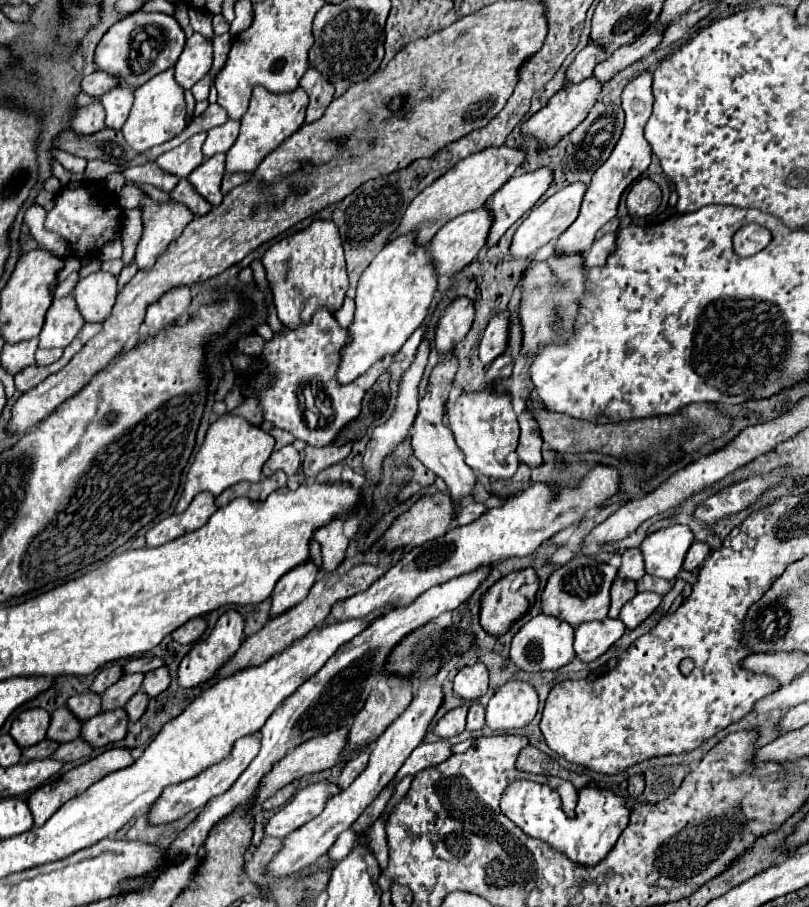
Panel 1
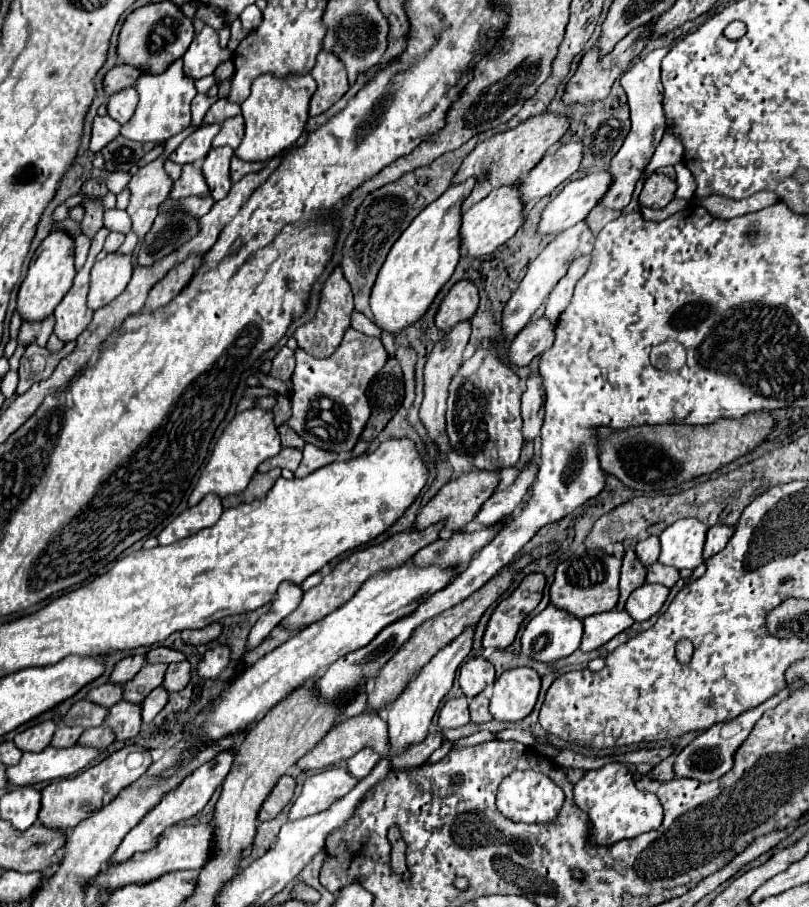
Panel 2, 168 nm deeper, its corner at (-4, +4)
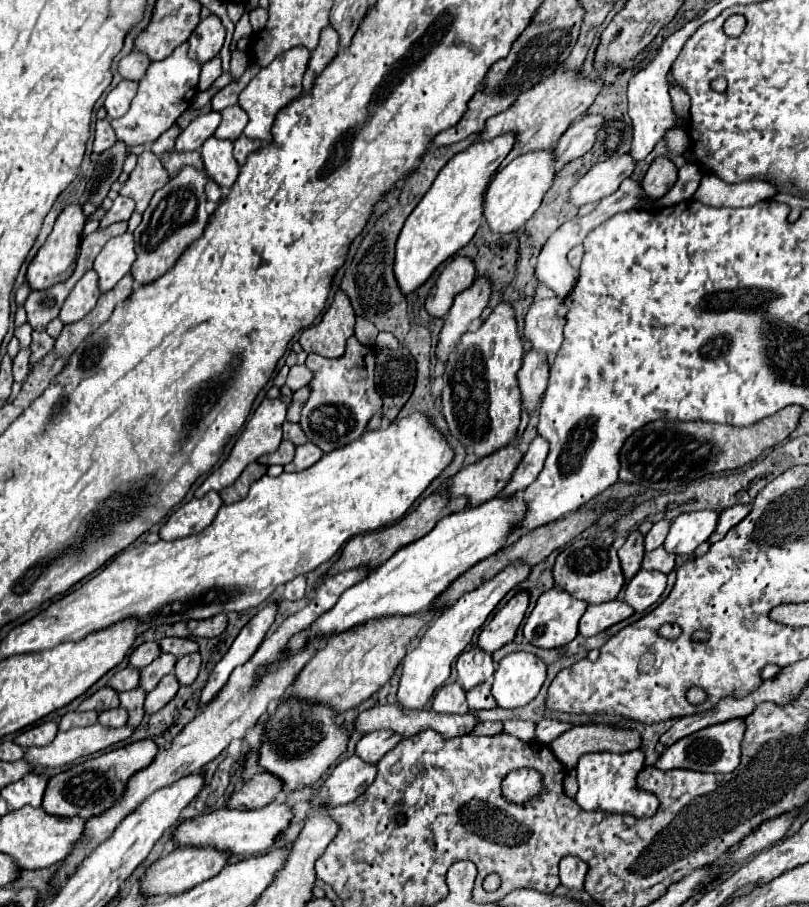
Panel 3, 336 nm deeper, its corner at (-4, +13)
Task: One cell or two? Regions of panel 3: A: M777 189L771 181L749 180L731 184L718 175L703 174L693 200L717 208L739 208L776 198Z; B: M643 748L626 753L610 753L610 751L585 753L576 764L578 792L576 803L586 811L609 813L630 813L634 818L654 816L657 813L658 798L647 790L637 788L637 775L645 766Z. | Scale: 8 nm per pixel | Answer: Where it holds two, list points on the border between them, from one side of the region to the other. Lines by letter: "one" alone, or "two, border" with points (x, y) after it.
A: one
B: one

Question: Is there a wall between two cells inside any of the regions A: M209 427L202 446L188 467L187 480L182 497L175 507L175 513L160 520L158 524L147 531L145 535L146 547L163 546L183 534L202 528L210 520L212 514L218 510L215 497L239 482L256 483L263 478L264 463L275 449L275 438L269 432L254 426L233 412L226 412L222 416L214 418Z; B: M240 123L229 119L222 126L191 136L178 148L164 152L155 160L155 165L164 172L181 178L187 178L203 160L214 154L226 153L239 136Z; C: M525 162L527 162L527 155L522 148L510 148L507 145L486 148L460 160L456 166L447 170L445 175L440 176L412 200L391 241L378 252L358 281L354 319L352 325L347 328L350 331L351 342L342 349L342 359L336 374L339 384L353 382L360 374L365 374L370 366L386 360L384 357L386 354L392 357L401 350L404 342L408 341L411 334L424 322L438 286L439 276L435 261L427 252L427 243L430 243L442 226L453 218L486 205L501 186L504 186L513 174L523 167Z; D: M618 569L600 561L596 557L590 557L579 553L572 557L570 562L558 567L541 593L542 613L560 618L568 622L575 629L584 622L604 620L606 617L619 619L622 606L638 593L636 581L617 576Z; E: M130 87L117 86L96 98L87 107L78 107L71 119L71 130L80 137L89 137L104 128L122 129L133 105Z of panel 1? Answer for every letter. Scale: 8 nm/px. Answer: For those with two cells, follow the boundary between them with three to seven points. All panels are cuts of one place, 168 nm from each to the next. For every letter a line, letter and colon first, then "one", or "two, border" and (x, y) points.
A: two, border (214, 497), (207, 490), (200, 491), (183, 511), (175, 513)
B: two, border (207, 131), (202, 144), (202, 154), (205, 158)
C: two, border (392, 238), (401, 233), (412, 231), (416, 240), (420, 244), (426, 245)
D: two, border (617, 576), (610, 587), (608, 616)
E: two, border (99, 98), (104, 111), (104, 122), (107, 126)

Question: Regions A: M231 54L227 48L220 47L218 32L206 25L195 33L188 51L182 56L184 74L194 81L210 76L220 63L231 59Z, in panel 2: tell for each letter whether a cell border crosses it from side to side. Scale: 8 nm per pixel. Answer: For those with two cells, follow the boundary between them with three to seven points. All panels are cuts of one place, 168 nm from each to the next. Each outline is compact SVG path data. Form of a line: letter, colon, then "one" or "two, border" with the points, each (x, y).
A: one

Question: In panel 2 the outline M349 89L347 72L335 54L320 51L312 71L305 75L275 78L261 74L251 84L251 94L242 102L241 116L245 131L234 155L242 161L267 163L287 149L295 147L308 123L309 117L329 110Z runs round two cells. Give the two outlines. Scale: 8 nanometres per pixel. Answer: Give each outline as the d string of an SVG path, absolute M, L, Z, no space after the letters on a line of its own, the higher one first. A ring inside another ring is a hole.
M320 51L315 66L309 72L316 81L317 90L310 99L309 117L329 110L349 89L347 72L335 54Z
M261 74L251 84L251 94L242 102L241 116L245 131L242 142L234 155L242 161L267 163L287 149L295 147L308 123L310 99L317 90L312 75L291 75L275 78Z

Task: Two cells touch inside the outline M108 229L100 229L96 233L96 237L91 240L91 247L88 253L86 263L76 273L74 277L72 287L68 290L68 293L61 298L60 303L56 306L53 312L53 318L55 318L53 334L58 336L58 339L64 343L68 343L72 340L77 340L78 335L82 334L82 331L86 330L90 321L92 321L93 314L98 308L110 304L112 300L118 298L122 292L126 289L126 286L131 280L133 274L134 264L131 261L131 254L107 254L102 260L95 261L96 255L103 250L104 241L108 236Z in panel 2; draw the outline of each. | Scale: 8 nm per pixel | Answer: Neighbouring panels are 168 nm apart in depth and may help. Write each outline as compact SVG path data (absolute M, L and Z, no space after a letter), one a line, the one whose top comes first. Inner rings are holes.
M100 229L96 237L91 240L91 247L86 263L76 273L72 287L68 293L61 298L60 303L53 312L55 318L53 334L64 343L77 340L78 335L86 330L92 321L95 311L87 306L87 294L89 292L89 279L92 266L95 263L96 255L103 250L104 241L108 236L108 229Z
M107 254L102 260L95 261L90 272L89 292L87 294L87 306L91 311L98 310L106 304L110 304L112 300L118 298L126 289L131 280L134 264L131 261L131 254Z

